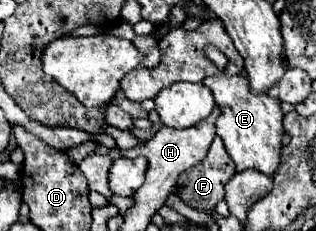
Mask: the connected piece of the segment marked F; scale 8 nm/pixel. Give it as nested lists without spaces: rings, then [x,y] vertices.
[[[216,136],[206,158],[178,176],[180,198],[196,210],[212,212],[224,200],[224,184],[234,176],[236,168],[222,140]]]

